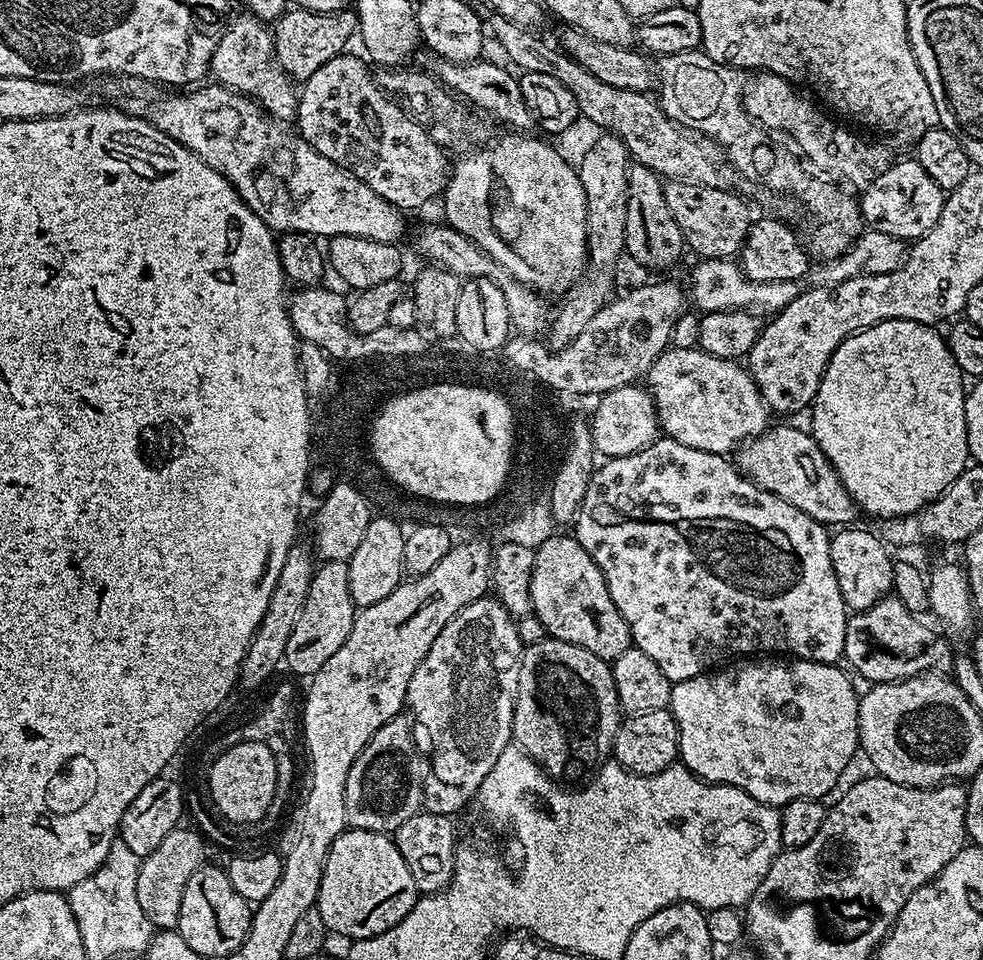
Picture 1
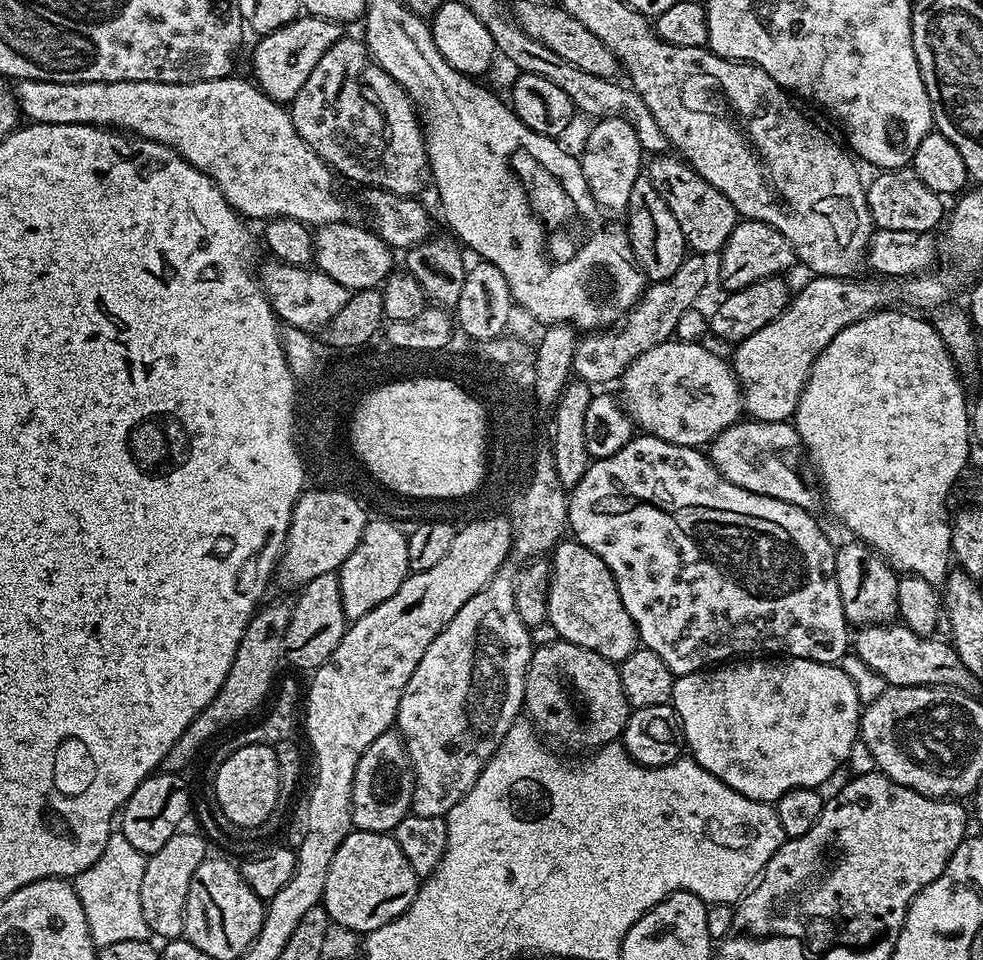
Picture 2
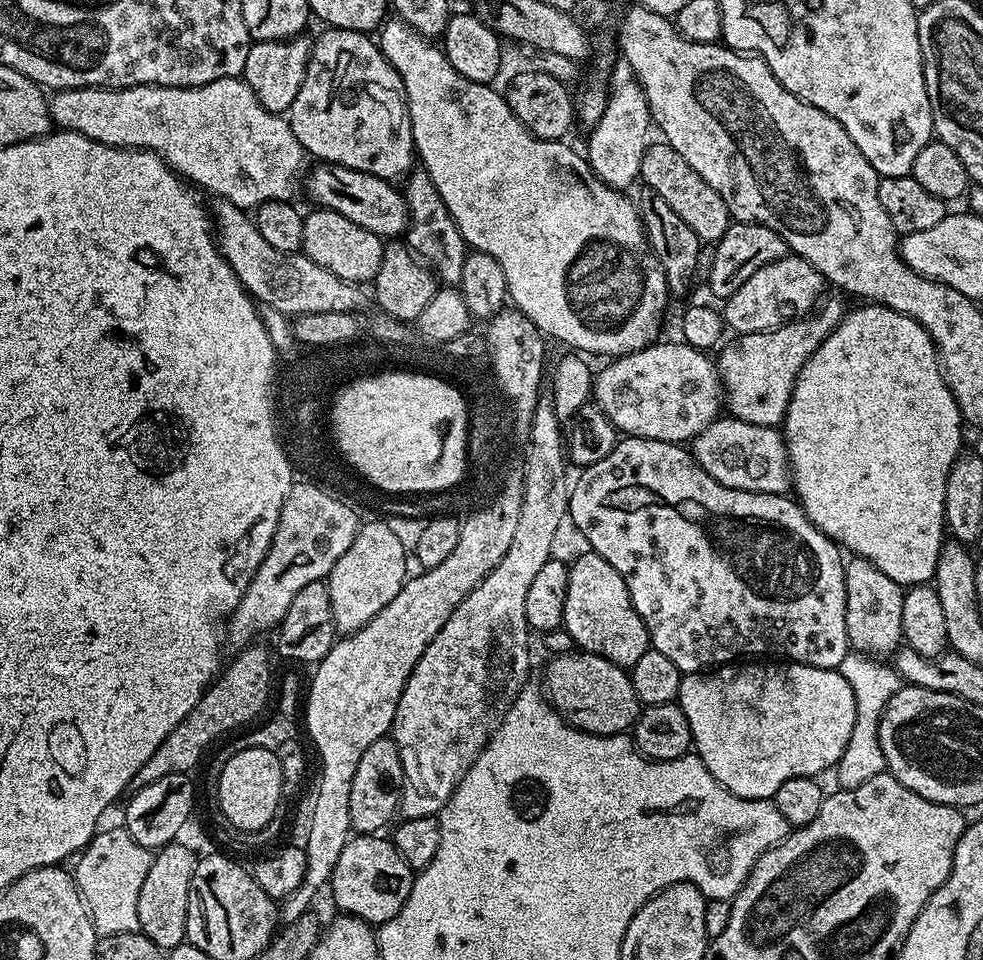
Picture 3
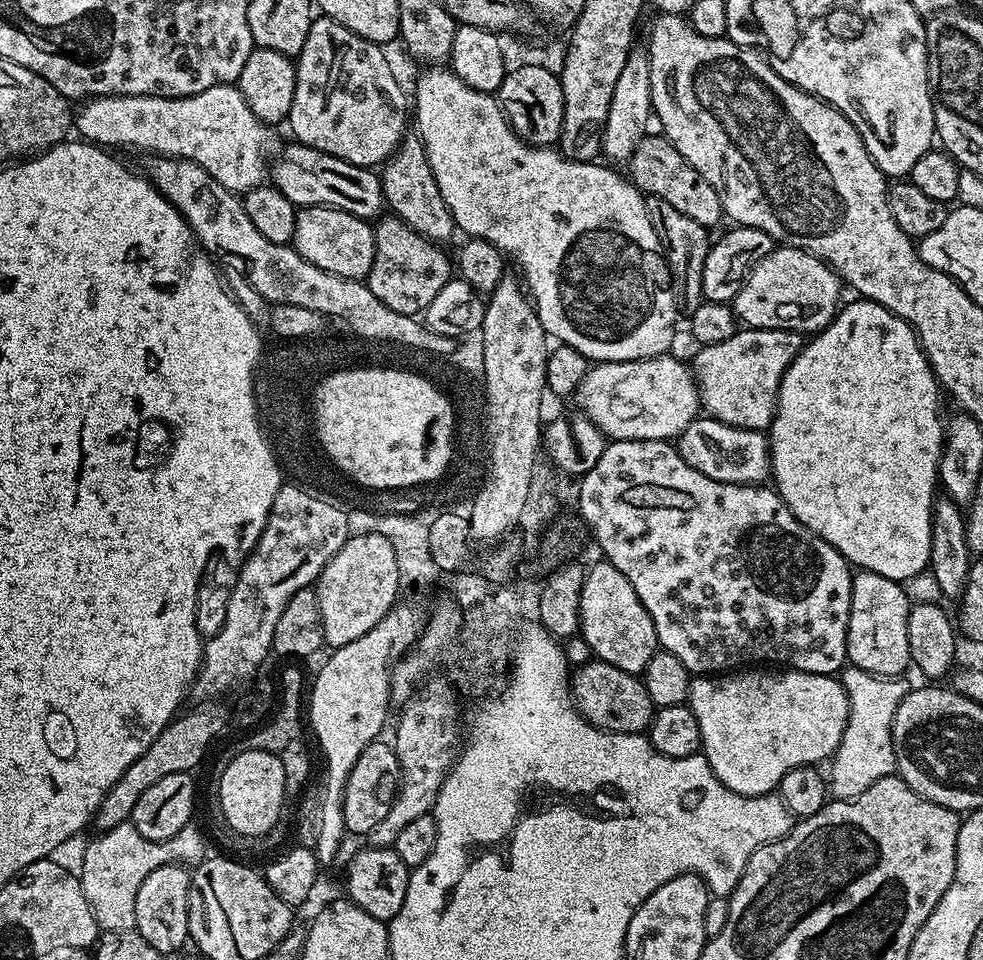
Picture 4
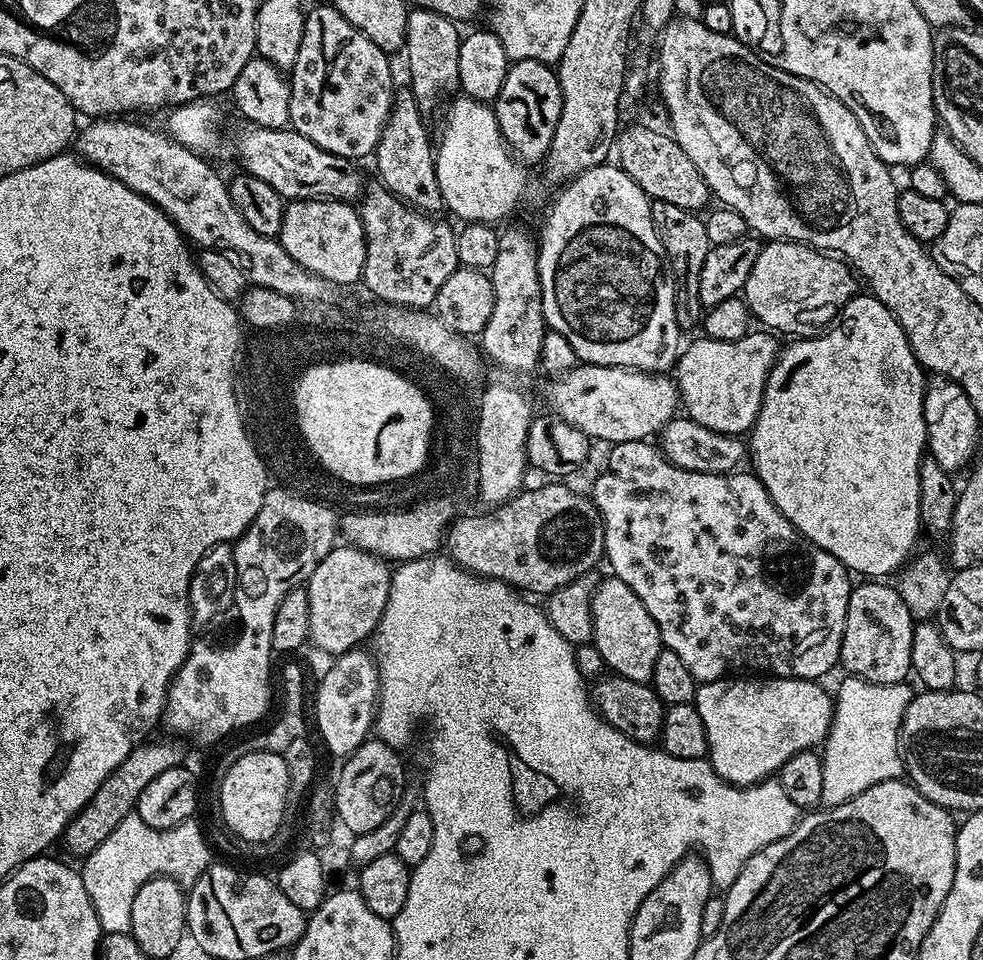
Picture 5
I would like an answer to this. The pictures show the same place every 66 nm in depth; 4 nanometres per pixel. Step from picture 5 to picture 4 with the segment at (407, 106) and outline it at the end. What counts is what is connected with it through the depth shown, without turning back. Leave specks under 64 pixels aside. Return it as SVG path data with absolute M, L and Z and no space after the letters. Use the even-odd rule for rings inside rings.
M405 135L403 143L396 149L391 159L383 165L380 177L387 207L407 222L415 232L433 242L445 242L444 240L455 234L453 216L449 212L449 207L446 206L445 199L442 198L438 182L434 180L424 143L419 135Z

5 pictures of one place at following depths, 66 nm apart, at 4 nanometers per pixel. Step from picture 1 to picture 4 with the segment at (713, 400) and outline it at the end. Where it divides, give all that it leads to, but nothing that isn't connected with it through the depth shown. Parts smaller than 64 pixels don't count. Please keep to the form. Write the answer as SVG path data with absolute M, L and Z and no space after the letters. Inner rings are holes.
M675 355L655 356L634 362L596 362L588 369L576 388L574 401L579 411L609 441L613 440L666 440L675 441L701 415L700 390L689 365L675 360Z

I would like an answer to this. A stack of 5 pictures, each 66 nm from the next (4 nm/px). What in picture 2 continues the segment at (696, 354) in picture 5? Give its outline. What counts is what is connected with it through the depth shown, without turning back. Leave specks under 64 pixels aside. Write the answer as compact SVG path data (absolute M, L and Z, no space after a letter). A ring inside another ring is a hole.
M929 270L907 278L890 278L885 282L842 276L812 278L797 296L795 293L789 299L788 307L778 314L778 318L762 326L762 330L754 330L750 338L735 345L733 352L736 353L730 356L730 363L740 382L744 412L753 420L791 421L795 417L810 370L818 354L822 354L822 350L834 342L834 334L842 334L846 326L866 318L871 312L899 305L896 304L899 300L908 300L907 307L912 310L939 309L949 303L948 284L934 273Z

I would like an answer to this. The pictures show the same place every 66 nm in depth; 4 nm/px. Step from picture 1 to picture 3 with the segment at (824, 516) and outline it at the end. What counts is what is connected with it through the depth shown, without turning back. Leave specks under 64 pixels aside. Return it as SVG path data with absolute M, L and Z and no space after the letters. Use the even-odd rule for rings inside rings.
M717 418L690 441L696 464L722 486L758 494L783 496L790 488L788 448L776 428L758 426L735 418Z

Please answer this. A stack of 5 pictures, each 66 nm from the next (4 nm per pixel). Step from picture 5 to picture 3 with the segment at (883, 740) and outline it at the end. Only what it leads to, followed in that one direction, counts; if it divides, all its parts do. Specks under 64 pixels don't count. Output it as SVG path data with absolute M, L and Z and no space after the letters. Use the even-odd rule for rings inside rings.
M850 654L846 658L842 658L840 663L838 671L842 674L842 678L846 678L846 682L850 682L850 690L854 690L854 702L856 703L854 730L846 750L843 751L842 758L834 770L834 775L839 782L837 785L841 789L855 789L862 782L885 771L887 767L881 744L878 742L880 714L894 693L901 688L902 681L896 673L895 667L891 663L884 663L888 662L881 662L879 659L863 654Z

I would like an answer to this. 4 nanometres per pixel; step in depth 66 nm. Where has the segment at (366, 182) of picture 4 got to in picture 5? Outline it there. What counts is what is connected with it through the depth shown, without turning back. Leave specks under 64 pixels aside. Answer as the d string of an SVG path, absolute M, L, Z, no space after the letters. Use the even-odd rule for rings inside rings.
M240 118L232 128L232 148L240 159L240 164L247 175L254 178L262 178L262 182L270 182L274 190L284 197L285 201L294 200L342 200L345 202L356 202L361 199L365 191L366 183L360 177L360 172L355 163L338 154L330 154L330 150L322 150L322 146L314 146L310 138L293 132L291 127L286 128L263 128L257 124Z

